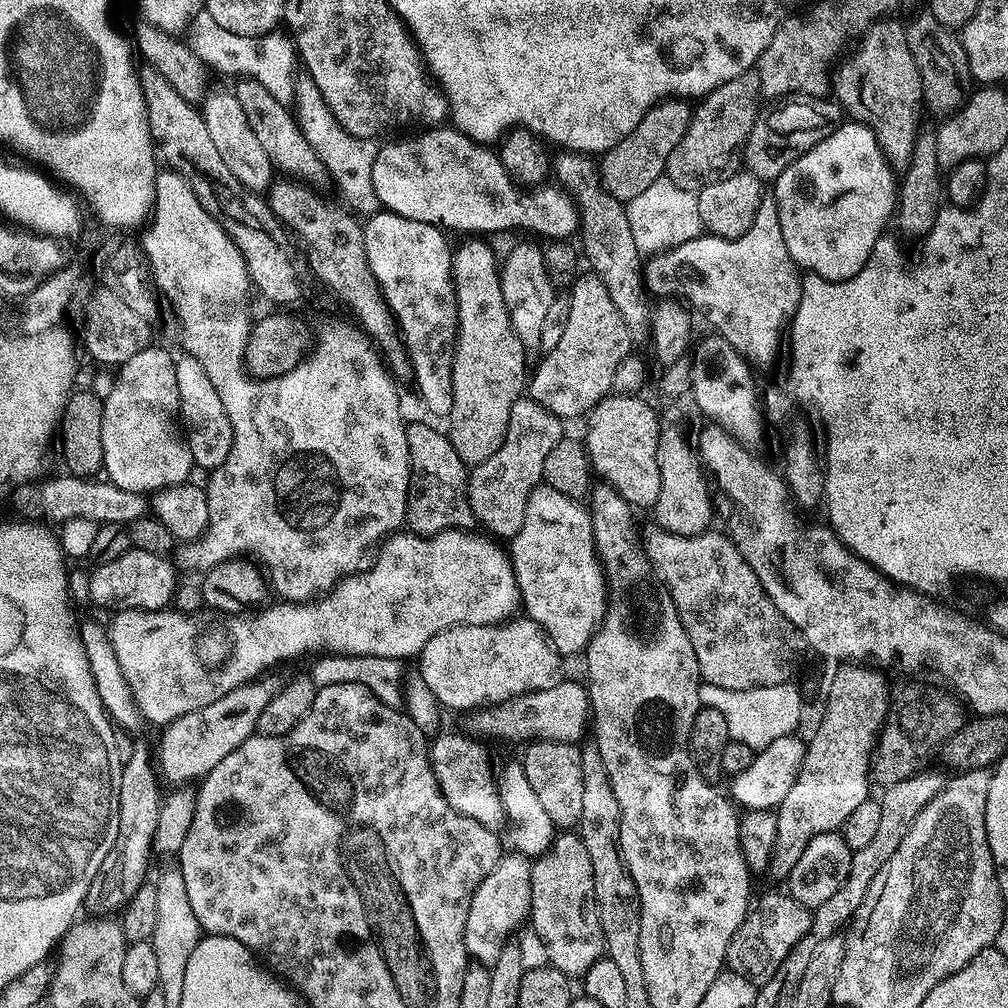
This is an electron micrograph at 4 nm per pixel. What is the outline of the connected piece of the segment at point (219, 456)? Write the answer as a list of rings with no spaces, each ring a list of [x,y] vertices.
[[[181,355],[176,360],[176,373],[178,374],[180,416],[183,427],[186,429],[192,463],[197,469],[218,470],[226,462],[234,442],[234,430],[230,426],[226,406],[222,406],[222,398],[218,398],[218,390],[214,390],[209,375],[202,368],[202,363],[196,361],[194,357]]]

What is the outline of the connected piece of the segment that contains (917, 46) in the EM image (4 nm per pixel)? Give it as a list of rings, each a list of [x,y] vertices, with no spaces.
[[[921,10],[912,21],[904,24],[906,46],[910,46],[910,54],[914,54],[914,66],[918,66],[920,75],[920,91],[925,109],[939,114],[951,114],[964,103],[964,80],[972,80],[970,66],[966,62],[966,50],[959,35],[946,27],[932,13]]]

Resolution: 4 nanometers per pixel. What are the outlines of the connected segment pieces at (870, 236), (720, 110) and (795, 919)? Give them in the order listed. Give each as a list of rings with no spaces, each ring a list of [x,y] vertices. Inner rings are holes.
[[[844,122],[834,134],[786,166],[774,188],[782,239],[797,269],[827,280],[849,280],[862,270],[874,242],[885,235],[884,227],[893,219],[898,176],[870,129]]]
[[[755,70],[738,74],[738,78],[730,78],[730,82],[722,82],[722,86],[709,92],[697,103],[700,105],[695,105],[685,137],[670,154],[666,178],[674,182],[674,186],[682,186],[682,190],[698,193],[706,186],[741,171],[750,130],[762,112],[760,100],[760,76]]]
[[[787,891],[768,892],[751,905],[738,930],[734,930],[734,938],[730,938],[728,947],[727,971],[746,978],[751,984],[762,985],[774,978],[774,970],[782,966],[782,962],[790,954],[800,940],[805,939],[812,930],[813,913],[788,895]]]

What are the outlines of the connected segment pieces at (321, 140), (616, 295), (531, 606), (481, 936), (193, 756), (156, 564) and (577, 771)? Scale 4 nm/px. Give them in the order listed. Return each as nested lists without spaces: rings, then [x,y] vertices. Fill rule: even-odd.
[[[302,78],[296,84],[296,118],[307,142],[319,158],[325,173],[331,174],[345,207],[360,216],[369,216],[379,211],[379,200],[371,184],[371,163],[373,153],[363,140],[357,140],[336,123],[329,114],[320,92],[313,86],[312,80]]]
[[[557,151],[551,157],[550,172],[554,180],[556,176],[555,183],[576,202],[576,210],[580,214],[578,240],[582,245],[583,259],[592,263],[591,271],[606,286],[610,302],[618,306],[618,314],[622,314],[622,322],[626,322],[628,329],[637,330],[643,324],[645,327],[646,316],[644,320],[639,296],[642,292],[642,253],[634,242],[634,233],[630,231],[627,207],[607,192],[597,161],[591,155]]]
[[[538,487],[530,494],[530,502],[526,502],[526,518],[522,522],[522,530],[511,537],[510,544],[512,572],[516,576],[516,585],[520,588],[522,608],[528,611],[525,612],[527,619],[533,620],[544,631],[558,653],[583,653],[597,629],[604,623],[606,601],[610,596],[610,584],[606,579],[600,553],[596,550],[589,509],[583,503],[558,494],[553,488]]]
[[[507,853],[503,855],[496,864],[494,870],[481,882],[484,886],[477,886],[480,896],[475,893],[476,904],[471,904],[469,912],[472,916],[467,916],[467,926],[465,933],[472,936],[474,934],[474,944],[470,946],[471,955],[477,963],[490,966],[498,960],[498,954],[501,952],[502,946],[509,939],[508,927],[510,927],[518,917],[528,910],[528,895],[531,891],[529,886],[529,878],[531,876],[531,861],[517,853]],[[512,860],[516,860],[516,872],[508,872],[508,876],[504,876],[504,864],[512,864]],[[512,876],[516,876],[516,880],[520,880],[520,876],[524,876],[524,880],[520,880],[520,884],[524,884],[524,888],[508,888],[508,880],[512,880]]]
[[[268,678],[249,680],[248,683],[230,690],[230,694],[222,694],[218,702],[210,702],[210,706],[202,706],[190,714],[182,714],[177,720],[163,729],[160,736],[160,760],[158,756],[158,772],[172,783],[172,786],[188,786],[207,776],[230,750],[238,750],[242,742],[246,742],[256,732],[256,723],[266,710],[266,702],[275,696],[278,688]]]
[[[132,547],[129,552],[122,554],[122,558],[116,558],[114,562],[96,564],[93,567],[92,577],[88,580],[88,592],[92,600],[100,608],[112,608],[116,612],[129,612],[131,608],[137,608],[143,612],[158,612],[167,609],[173,603],[178,583],[176,583],[176,572],[178,568],[167,556],[158,554],[146,554],[146,550],[138,550]]]
[[[537,740],[529,743],[524,752],[522,765],[530,786],[538,794],[543,809],[550,816],[555,827],[560,830],[572,830],[582,818],[582,778],[581,749],[576,744],[559,744],[553,740]]]

